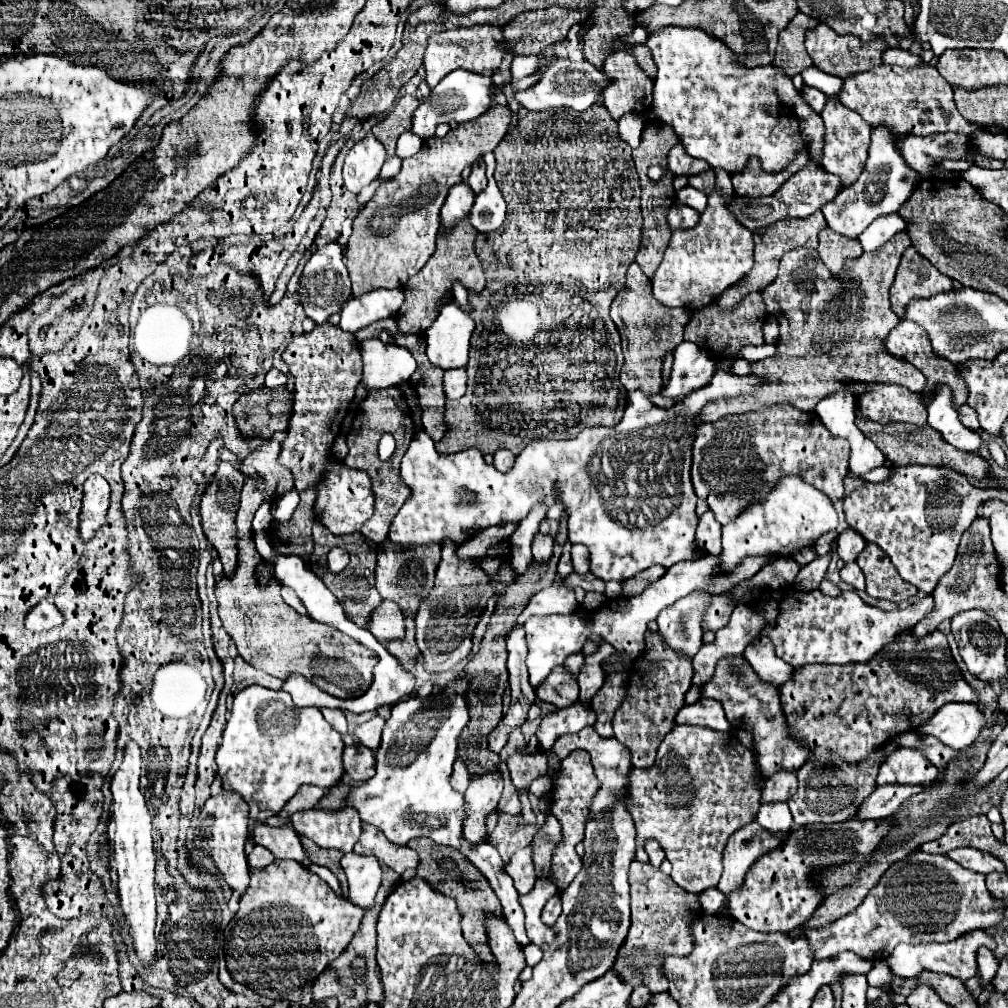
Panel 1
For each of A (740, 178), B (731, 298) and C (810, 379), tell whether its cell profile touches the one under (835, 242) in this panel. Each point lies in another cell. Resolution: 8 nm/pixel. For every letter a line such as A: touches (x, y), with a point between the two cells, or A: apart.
A: apart
B: touches (817, 237)
C: touches (825, 264)

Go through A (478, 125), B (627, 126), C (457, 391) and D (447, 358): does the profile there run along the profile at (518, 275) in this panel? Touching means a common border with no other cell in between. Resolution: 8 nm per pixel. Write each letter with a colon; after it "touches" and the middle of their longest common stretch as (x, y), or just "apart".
A: touches (498, 143)
B: touches (621, 138)
C: touches (466, 388)
D: touches (470, 340)

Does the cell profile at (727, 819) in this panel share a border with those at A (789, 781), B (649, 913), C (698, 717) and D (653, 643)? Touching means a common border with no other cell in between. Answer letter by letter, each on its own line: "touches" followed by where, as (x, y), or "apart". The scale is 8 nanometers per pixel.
A: touches (761, 791)
B: touches (681, 887)
C: touches (704, 726)
D: touches (656, 751)

